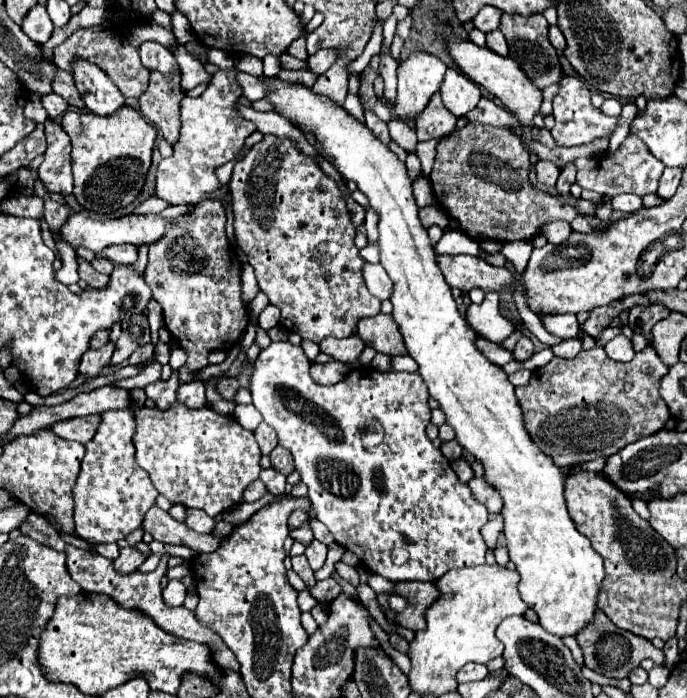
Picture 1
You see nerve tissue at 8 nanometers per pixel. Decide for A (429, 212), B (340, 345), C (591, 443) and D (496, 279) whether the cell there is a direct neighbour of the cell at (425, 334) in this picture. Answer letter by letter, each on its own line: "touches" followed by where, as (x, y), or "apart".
A: touches (420, 221)
B: apart
C: touches (530, 436)
D: touches (441, 273)

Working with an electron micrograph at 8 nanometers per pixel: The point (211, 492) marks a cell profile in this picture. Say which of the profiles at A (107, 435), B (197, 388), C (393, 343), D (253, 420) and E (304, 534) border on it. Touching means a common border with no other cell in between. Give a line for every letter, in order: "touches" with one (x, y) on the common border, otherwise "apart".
A: touches (136, 461)
B: touches (189, 406)
C: apart
D: touches (241, 425)
E: apart

